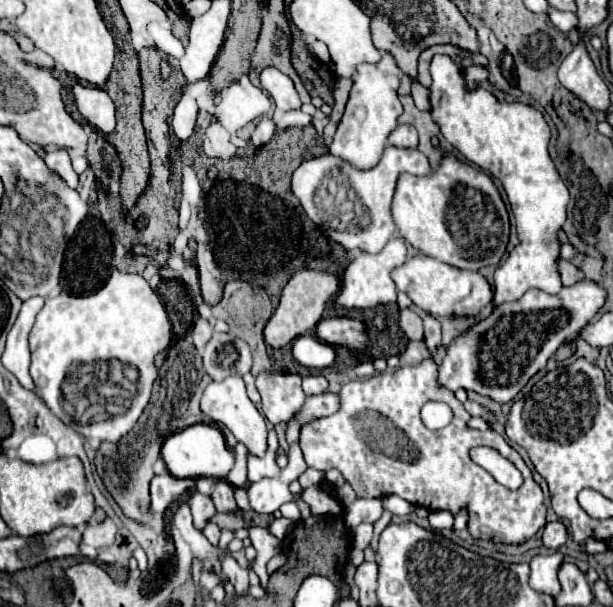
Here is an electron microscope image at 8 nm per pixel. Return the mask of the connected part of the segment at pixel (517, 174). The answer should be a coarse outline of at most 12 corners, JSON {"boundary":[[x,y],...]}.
{"boundary":[[433,58],[431,114],[467,162],[503,182],[521,244],[495,304],[557,294],[569,190],[547,122],[467,90]]}

